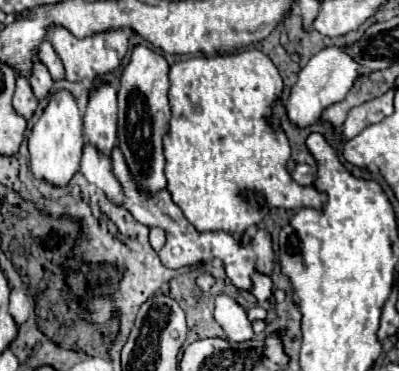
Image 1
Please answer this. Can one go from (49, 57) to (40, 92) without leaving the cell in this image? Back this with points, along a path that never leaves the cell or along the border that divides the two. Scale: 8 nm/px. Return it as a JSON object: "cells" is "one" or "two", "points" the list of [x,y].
{"cells":"two","points":[[39,61],[42,61],[46,65],[46,68],[49,70],[49,73],[51,74],[51,77],[55,81]]}

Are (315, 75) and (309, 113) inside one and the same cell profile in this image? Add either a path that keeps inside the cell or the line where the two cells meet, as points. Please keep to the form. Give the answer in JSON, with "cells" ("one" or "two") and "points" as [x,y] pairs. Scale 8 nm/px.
{"cells":"one","points":[[309,93]]}

